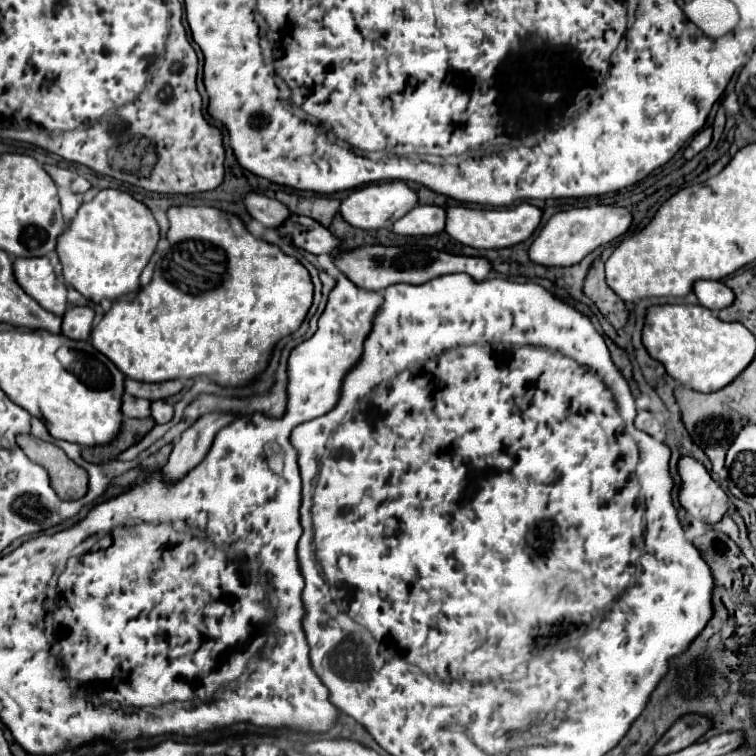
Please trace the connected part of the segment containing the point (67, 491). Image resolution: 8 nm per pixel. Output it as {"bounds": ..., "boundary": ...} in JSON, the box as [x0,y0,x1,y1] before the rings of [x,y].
{"bounds":[16,434,88,500],"boundary":[[[18,434],[16,440],[18,440],[18,446],[32,462],[48,470],[50,482],[54,484],[54,490],[62,500],[74,500],[86,494],[88,490],[86,470],[74,464],[64,454],[62,448],[58,448],[56,444],[44,442],[32,434]]]}

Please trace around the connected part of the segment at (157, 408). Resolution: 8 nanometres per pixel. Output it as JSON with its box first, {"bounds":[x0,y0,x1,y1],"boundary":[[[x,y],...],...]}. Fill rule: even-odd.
{"bounds":[150,400,174,424],"boundary":[[[154,400],[150,402],[150,416],[156,420],[156,424],[164,424],[172,418],[174,410],[170,404],[166,404],[164,400]]]}

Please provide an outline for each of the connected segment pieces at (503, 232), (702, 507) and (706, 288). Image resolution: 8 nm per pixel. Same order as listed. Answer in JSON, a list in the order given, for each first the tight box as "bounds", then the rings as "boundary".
[{"bounds":[446,202,542,250],"boundary":[[[528,202],[504,210],[474,210],[464,206],[454,206],[446,210],[446,232],[464,246],[478,248],[478,250],[498,250],[528,240],[538,228],[540,218],[542,218],[542,210]]]},{"bounds":[678,456,728,524],"boundary":[[[682,456],[678,462],[682,480],[680,506],[702,522],[716,524],[728,510],[726,492],[712,480],[708,470],[692,456]]]},{"bounds":[694,280,734,312],"boundary":[[[700,280],[700,282],[694,282],[694,294],[698,298],[698,302],[714,312],[726,308],[730,302],[734,302],[734,292],[718,282],[718,280]]]}]

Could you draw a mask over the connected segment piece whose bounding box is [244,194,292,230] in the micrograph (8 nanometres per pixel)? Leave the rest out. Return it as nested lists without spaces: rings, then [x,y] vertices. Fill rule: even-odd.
[[[248,194],[244,202],[248,206],[248,212],[258,222],[262,222],[264,226],[274,228],[274,230],[278,226],[282,226],[292,216],[292,212],[282,202],[278,202],[274,198],[266,198],[266,196],[260,196],[260,194]]]

